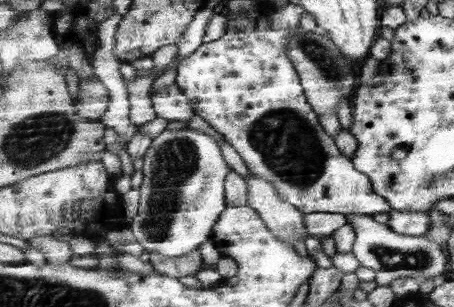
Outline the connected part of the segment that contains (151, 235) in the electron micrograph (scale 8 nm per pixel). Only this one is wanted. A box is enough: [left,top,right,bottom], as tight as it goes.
[129,129,232,258]

